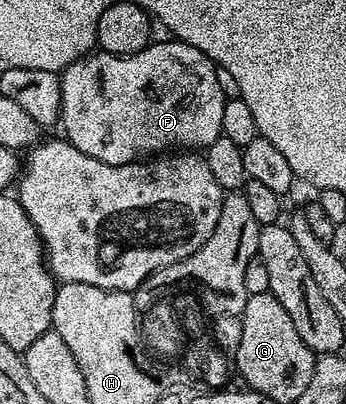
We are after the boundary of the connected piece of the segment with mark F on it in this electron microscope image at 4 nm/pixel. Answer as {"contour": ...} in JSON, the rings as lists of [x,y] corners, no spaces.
{"contour":[[[178,41],[151,43],[144,51],[132,55],[92,53],[78,59],[61,72],[62,134],[81,153],[89,153],[89,157],[109,165],[137,163],[176,149],[206,149],[223,134],[221,113],[225,96],[215,68],[205,53]]]}

